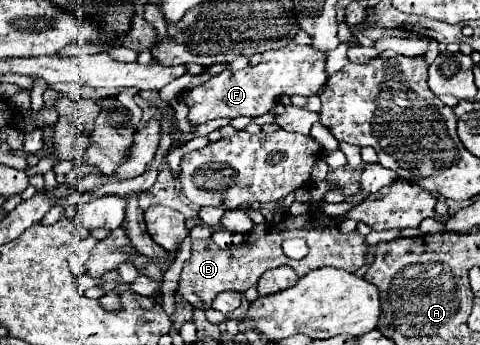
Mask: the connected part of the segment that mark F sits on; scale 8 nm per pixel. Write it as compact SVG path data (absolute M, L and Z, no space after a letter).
M288 44L282 50L270 50L264 52L264 56L272 56L270 62L260 62L258 66L248 66L240 72L230 72L224 70L204 82L198 88L188 90L186 102L188 102L188 120L198 126L214 118L238 118L238 116L262 116L266 114L278 100L280 96L288 94L300 94L300 96L312 96L318 92L326 80L326 54L312 48L312 46L298 46L298 44Z

